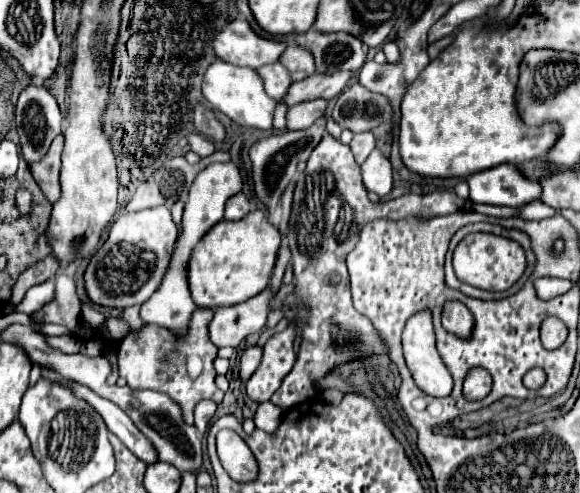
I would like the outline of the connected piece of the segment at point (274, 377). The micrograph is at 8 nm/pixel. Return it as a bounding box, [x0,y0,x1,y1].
[246,327,296,403]

